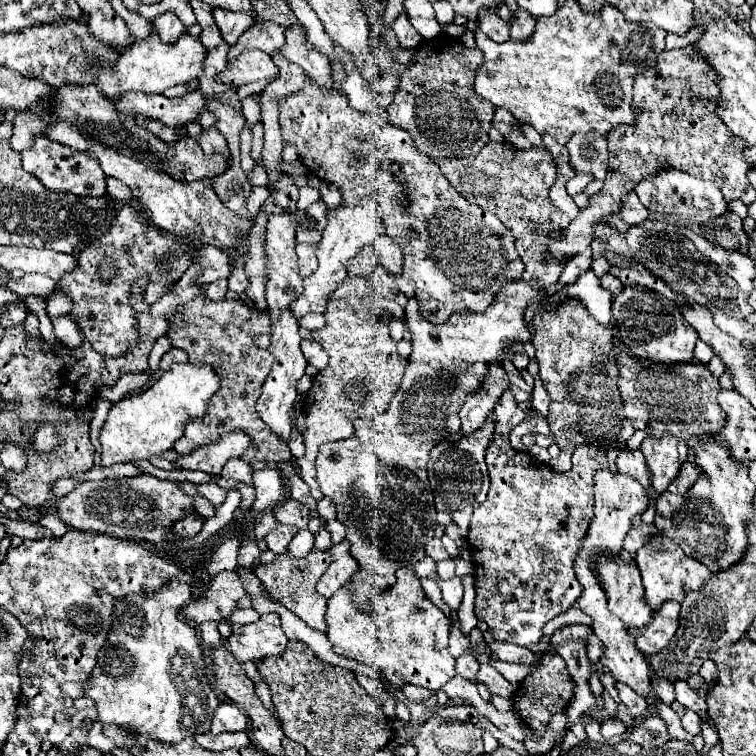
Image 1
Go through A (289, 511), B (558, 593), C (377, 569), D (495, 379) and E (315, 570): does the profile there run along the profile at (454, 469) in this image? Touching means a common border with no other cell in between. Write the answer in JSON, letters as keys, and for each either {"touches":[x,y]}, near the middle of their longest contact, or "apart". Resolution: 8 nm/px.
{"A":"apart","B":{"touches":[487,474]},"C":{"touches":[427,473]},"D":{"touches":[480,426]},"E":"apart"}

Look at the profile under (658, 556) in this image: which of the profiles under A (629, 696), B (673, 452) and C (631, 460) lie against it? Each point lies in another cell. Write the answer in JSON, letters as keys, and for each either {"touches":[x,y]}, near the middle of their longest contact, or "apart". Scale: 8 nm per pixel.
{"A":"apart","B":"apart","C":"apart"}

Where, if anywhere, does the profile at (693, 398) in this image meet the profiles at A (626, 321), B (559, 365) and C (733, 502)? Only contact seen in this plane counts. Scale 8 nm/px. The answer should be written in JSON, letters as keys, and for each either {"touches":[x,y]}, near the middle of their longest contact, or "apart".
{"A":{"touches":[649,359]},"B":{"touches":[618,388]},"C":{"touches":[701,432]}}

